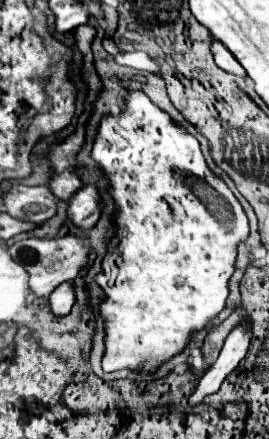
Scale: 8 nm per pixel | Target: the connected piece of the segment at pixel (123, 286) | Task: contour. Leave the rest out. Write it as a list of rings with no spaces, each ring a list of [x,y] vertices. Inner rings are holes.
[[[128,91],[126,105],[124,105],[124,111],[120,117],[108,115],[102,119],[94,147],[92,147],[92,157],[102,165],[104,173],[110,179],[110,185],[112,185],[110,193],[114,195],[116,203],[120,205],[120,219],[124,225],[124,233],[120,233],[120,245],[118,245],[118,253],[120,253],[118,267],[120,269],[116,271],[116,277],[110,277],[110,271],[104,271],[104,275],[96,277],[96,281],[100,283],[100,287],[106,293],[106,299],[100,305],[100,315],[104,317],[104,325],[106,325],[106,353],[102,359],[102,367],[104,367],[104,371],[118,371],[118,369],[154,371],[158,365],[162,365],[164,361],[168,361],[170,357],[174,357],[176,353],[180,353],[186,347],[192,331],[202,329],[212,317],[216,317],[226,307],[228,279],[234,273],[234,261],[236,261],[236,243],[248,237],[248,219],[244,215],[242,205],[236,201],[236,197],[226,187],[226,183],[208,169],[208,165],[200,153],[200,145],[198,145],[196,137],[188,135],[180,125],[176,125],[170,119],[170,115],[160,111],[142,91]]]

